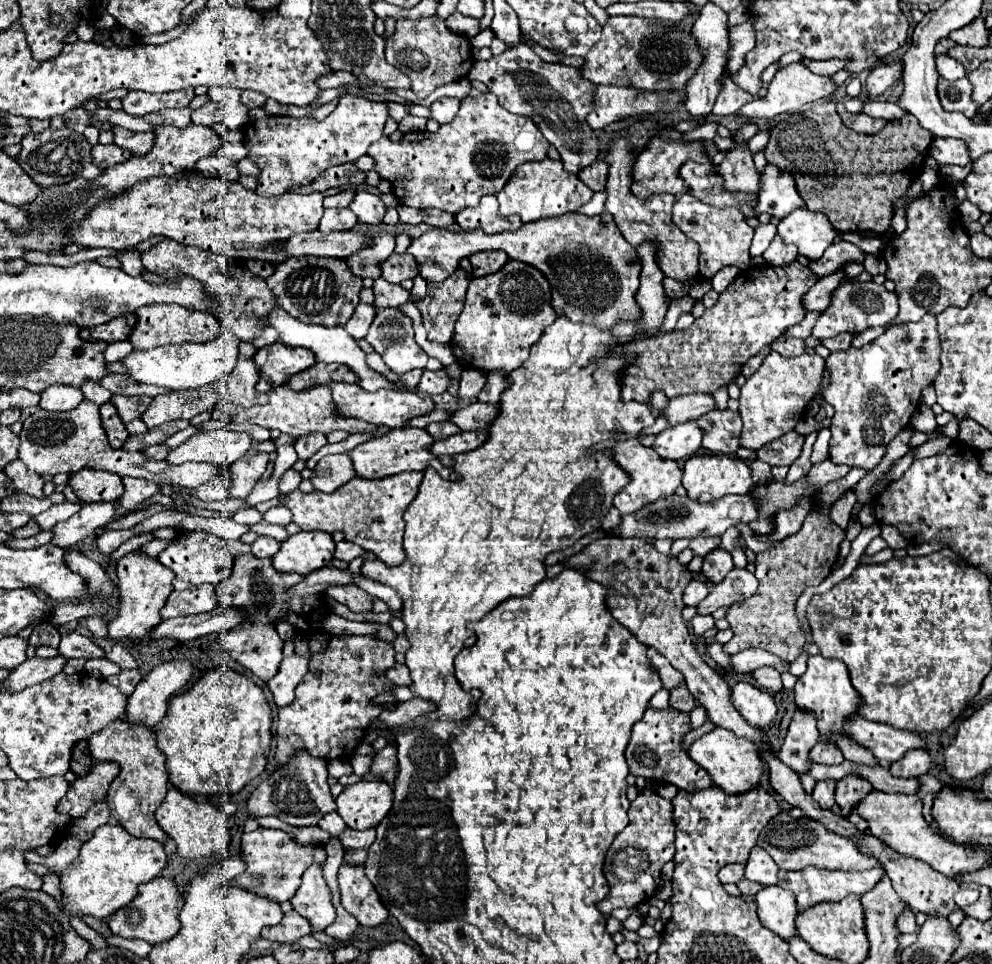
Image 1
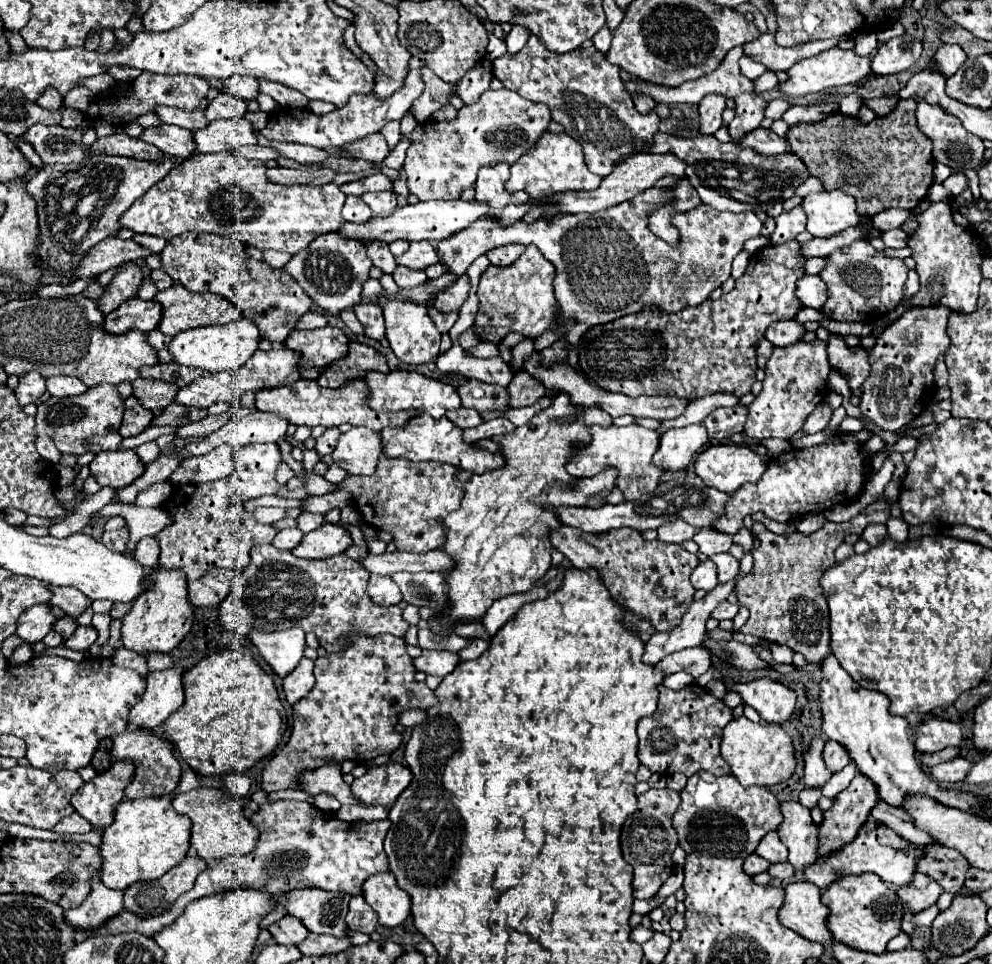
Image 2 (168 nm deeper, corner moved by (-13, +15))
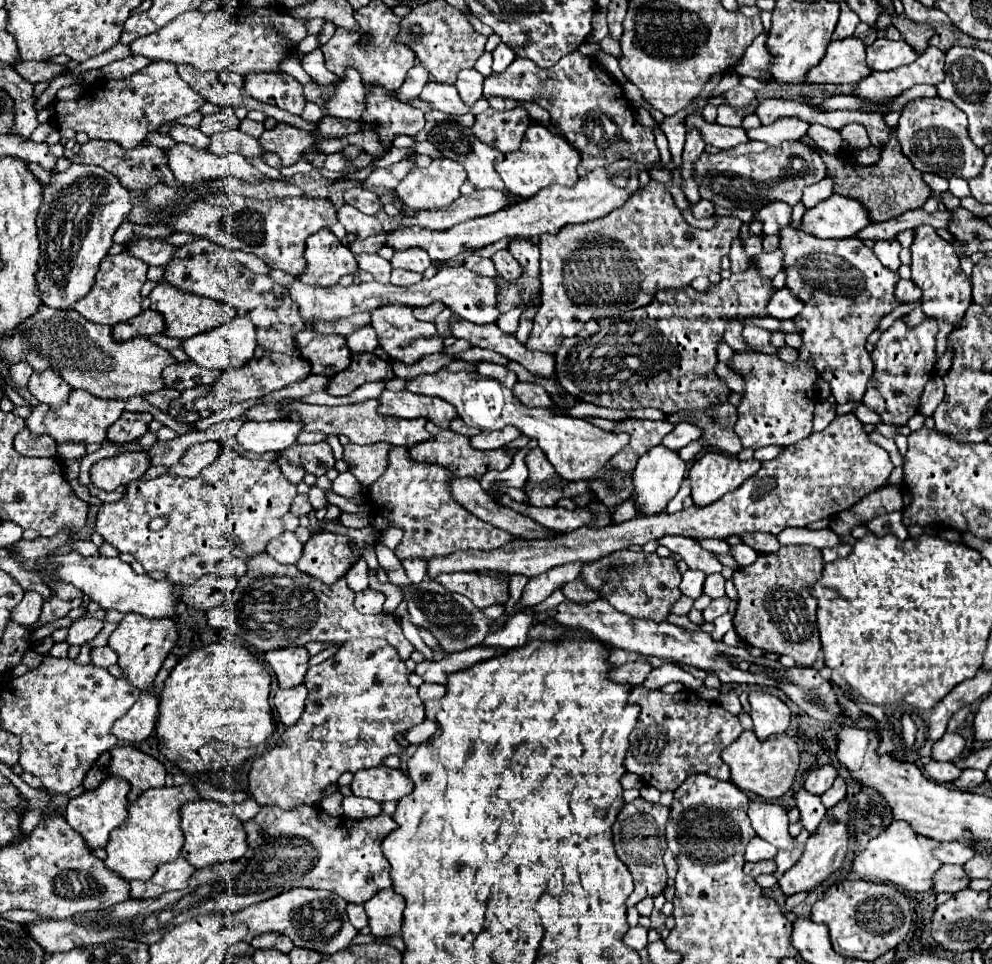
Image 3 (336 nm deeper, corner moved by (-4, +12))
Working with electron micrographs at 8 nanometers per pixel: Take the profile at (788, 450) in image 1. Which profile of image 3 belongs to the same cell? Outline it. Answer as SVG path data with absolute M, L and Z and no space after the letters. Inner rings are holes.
M827 400L825 402L819 402L815 406L815 414L813 414L813 430L815 432L825 430L831 424L833 418L835 418L835 406L829 404Z

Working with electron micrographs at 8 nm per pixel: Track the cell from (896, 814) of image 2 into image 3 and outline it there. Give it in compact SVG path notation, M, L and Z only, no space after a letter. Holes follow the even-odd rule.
M939 842L935 848L935 856L943 864L965 864L973 858L973 852L961 842Z

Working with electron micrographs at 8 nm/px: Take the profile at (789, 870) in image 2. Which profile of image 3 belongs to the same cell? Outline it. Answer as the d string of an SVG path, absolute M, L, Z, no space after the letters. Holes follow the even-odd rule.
M797 846L795 850L791 850L791 852L785 852L785 850L779 850L777 852L777 856L775 856L775 864L777 864L777 872L775 872L775 876L781 876L781 874L785 874L797 860L799 860L799 856L801 856L801 852L803 852L803 846Z

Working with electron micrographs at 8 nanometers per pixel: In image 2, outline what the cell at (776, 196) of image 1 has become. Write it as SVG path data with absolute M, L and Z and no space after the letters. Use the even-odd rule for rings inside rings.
M754 129L752 133L746 133L738 145L750 145L754 149L758 149L760 153L766 155L778 155L778 153L786 153L788 149L788 141L784 137L778 137L776 133L772 133L770 129Z

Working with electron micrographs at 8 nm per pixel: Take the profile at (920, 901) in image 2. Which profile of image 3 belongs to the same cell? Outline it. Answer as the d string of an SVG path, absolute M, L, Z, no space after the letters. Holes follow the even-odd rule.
M943 864L935 876L933 876L933 892L941 894L941 892L959 892L963 888L967 888L969 876L963 872L963 866L951 866L951 864Z

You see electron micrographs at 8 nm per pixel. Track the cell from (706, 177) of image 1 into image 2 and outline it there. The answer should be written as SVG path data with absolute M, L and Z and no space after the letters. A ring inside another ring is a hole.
M656 133L654 145L646 149L648 153L674 153L688 167L698 167L698 181L690 185L698 191L700 199L718 211L768 211L776 203L790 199L806 179L808 169L802 159L792 153L762 155L756 149L740 147L738 143L720 143L716 137L676 137L668 133Z

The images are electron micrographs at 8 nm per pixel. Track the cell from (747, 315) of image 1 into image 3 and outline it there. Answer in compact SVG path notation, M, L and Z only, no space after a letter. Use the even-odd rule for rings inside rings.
M751 262L745 272L731 274L731 278L711 286L705 294L691 286L675 292L657 292L657 296L653 296L653 304L613 320L589 320L577 336L565 338L561 348L555 352L557 380L567 394L605 408L657 408L665 414L673 414L679 410L705 410L713 404L721 404L721 400L727 400L731 394L727 382L715 372L719 362L717 346L723 342L725 328L731 322L745 324L745 316L763 318L773 292L777 290L773 288L771 278L761 276L755 262Z

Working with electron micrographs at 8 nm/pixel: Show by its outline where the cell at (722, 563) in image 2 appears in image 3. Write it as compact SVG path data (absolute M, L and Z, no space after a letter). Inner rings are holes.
M709 574L703 584L703 592L711 598L725 596L725 578L721 574Z

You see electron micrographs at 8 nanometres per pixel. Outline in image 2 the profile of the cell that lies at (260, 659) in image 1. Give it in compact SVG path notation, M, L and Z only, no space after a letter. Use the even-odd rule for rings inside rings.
M300 627L278 633L250 633L250 641L258 647L264 661L280 675L286 677L296 669L304 657L306 633Z

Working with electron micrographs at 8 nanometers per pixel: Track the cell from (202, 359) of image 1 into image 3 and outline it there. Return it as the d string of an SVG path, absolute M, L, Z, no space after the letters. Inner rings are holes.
M235 316L233 320L229 320L223 326L217 326L213 330L201 332L197 336L191 336L187 340L183 340L181 348L183 352L189 356L191 362L209 368L209 370L231 370L231 368L239 368L243 366L247 360L253 358L257 340L255 340L255 324L247 318L239 318Z

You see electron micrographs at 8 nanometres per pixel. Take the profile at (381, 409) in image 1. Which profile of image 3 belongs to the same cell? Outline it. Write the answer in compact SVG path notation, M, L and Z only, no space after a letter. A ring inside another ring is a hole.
M383 390L379 396L379 408L383 416L397 416L397 418L427 418L439 428L449 428L449 422L457 416L457 410L445 400L437 400L433 396L417 396L409 390L391 392Z

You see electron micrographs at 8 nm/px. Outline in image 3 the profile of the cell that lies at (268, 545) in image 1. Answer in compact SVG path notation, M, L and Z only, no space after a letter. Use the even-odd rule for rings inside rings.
M285 532L267 544L267 554L271 554L281 564L295 564L301 558L303 544L293 532Z

